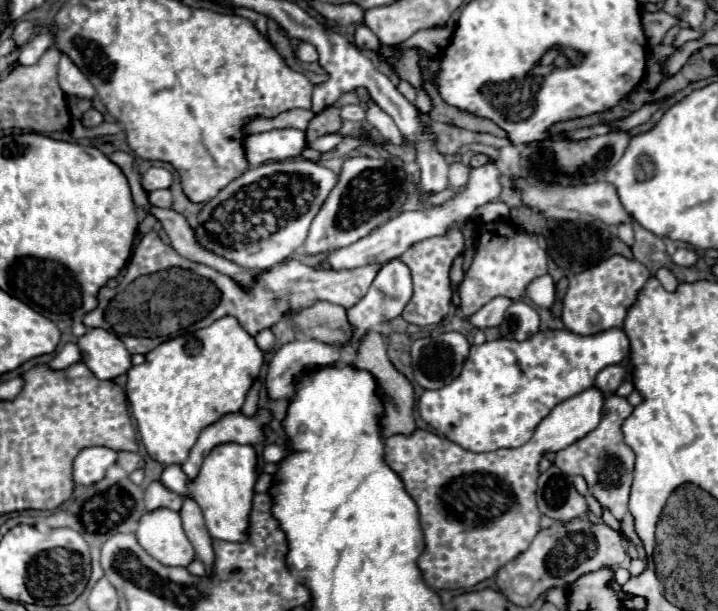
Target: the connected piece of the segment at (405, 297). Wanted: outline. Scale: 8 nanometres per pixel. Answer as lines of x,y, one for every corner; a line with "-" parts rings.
398,258
390,260
374,278
366,298
362,298
356,306
352,306
348,312
348,324
352,328
352,336
356,336
356,342
366,334
366,330
372,330
374,326
394,320
396,316
400,316
400,312
404,310
404,306
408,304
408,300
412,298
412,280
410,280
410,270
404,262
400,262

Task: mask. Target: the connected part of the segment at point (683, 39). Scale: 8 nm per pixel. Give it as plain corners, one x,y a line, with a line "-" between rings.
684,28
684,30
680,30
678,38
674,40
674,46
682,46
682,44
686,44
688,40
700,40
700,36
702,36
702,32
700,32
700,30
694,30
694,28

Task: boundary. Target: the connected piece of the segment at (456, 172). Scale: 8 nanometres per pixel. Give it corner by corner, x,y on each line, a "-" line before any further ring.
462,162
450,164
448,180
450,180
450,186
452,188
462,188
464,184
468,184
468,176
470,176
470,166
466,166

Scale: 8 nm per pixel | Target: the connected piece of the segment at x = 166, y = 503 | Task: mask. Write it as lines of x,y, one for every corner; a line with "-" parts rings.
152,482
146,488
144,502
146,502
148,512
154,512
156,508
172,508
174,512
180,512
180,508
182,508
182,496
170,492
160,482

